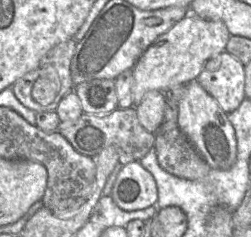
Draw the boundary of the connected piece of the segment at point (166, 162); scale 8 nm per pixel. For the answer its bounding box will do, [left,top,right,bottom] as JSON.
[154,123,211,180]

